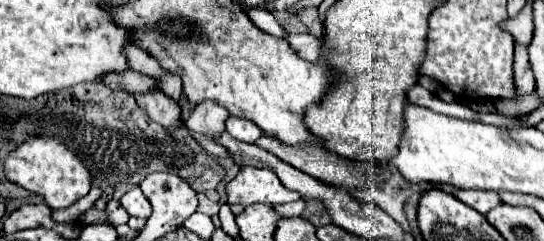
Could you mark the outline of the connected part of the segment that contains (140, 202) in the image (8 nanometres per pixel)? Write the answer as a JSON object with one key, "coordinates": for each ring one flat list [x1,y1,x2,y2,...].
{"coordinates":[[139,186,131,188,125,196,121,196,121,206,129,212,129,216,139,216,139,218,149,218,151,216,151,204,141,192]]}

